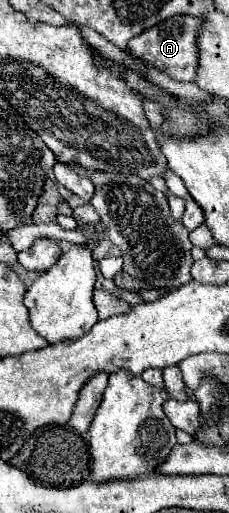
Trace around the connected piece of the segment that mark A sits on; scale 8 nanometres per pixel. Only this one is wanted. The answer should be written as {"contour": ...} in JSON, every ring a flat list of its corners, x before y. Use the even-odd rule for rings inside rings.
{"contour":[[172,17,162,21,160,25,150,27,148,31,136,35,128,41,128,51,134,57,144,59,146,63,158,67,160,71,168,73,176,81,194,81,196,77,196,33,198,33,200,17]]}

